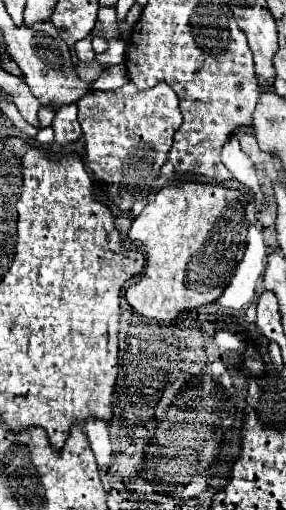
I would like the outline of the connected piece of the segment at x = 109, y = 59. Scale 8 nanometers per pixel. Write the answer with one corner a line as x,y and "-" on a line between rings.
110,38
108,40
108,50
102,52
102,54
96,54
95,60
104,66
122,64
126,60
126,40

